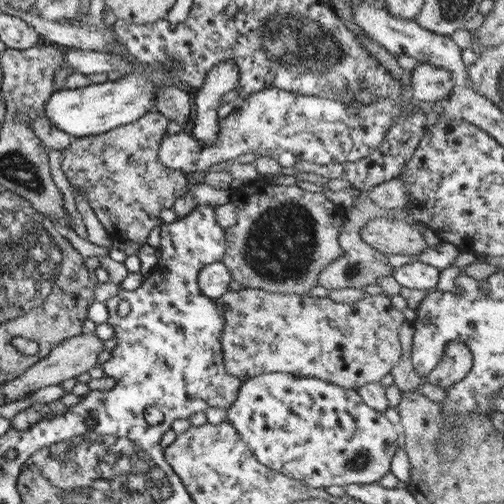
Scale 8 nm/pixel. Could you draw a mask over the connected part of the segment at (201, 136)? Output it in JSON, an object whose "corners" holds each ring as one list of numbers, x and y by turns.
{"corners":[[219,62,205,74,203,86,195,92,195,119,192,120,188,131,195,140,205,146,211,146,219,132,217,107,229,97,237,79,239,72,233,62]]}

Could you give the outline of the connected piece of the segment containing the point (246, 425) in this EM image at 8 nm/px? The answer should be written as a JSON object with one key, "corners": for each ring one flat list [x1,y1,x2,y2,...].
{"corners":[[264,373,245,380,245,382,240,384,236,398,231,402,230,406,227,406,224,412,228,424,238,433,238,438,241,439,241,442,243,442,253,453,257,462,263,464,263,466,269,467,271,470,275,470,289,478,301,481,303,484,316,489,324,489,328,486,343,486,353,483,369,484,378,482,383,475,389,472,393,451,395,451,395,447,397,447,400,441,398,426,396,424,391,425,383,413,367,407,352,389,343,389,342,387,337,387,331,383,322,382,315,378,295,377,286,373]]}

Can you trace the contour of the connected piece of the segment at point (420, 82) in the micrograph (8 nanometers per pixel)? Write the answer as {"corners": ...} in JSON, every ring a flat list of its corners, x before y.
{"corners":[[419,63,411,72,411,94,419,102,439,101,446,98,453,86,451,72,433,64]]}

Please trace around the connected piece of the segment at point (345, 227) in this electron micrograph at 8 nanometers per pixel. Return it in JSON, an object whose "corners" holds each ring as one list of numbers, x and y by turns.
{"corners":[[335,178,328,180,324,186,330,187,333,191,351,187,356,191,356,198,354,204,347,209,347,220,343,222,340,228,341,237,338,243,340,244,343,254,333,262,327,263,327,266,317,273,317,286,323,286,323,288,327,288,328,290,342,288,361,289,366,284,377,284,377,279,383,275,392,275,394,269,388,264,386,255,363,242,361,235,358,235,358,233,361,232,361,228,369,223,369,220,377,220,377,216,381,214,381,208,377,208,377,206,367,198,367,191,361,192,345,179]]}

